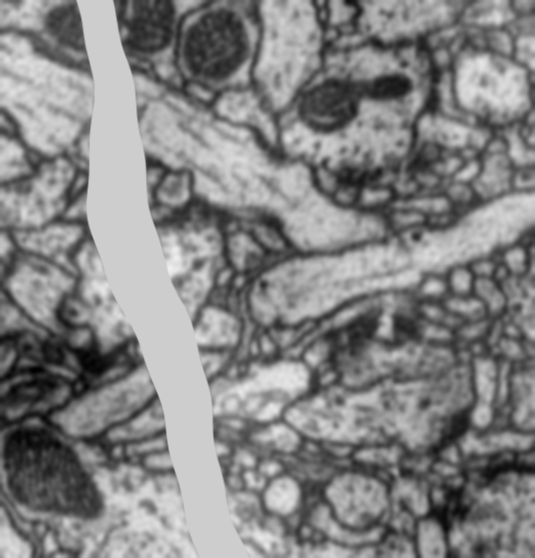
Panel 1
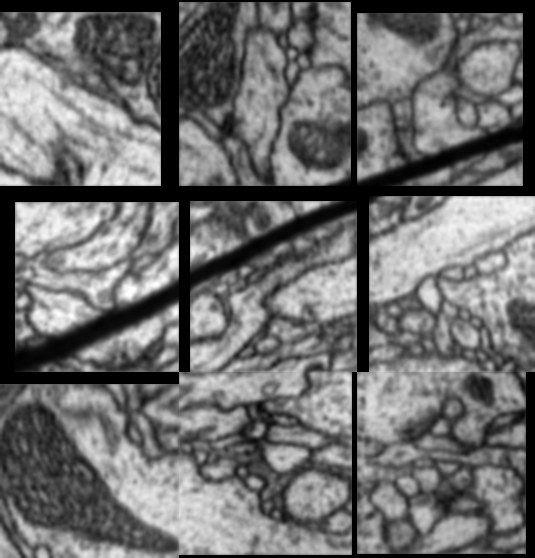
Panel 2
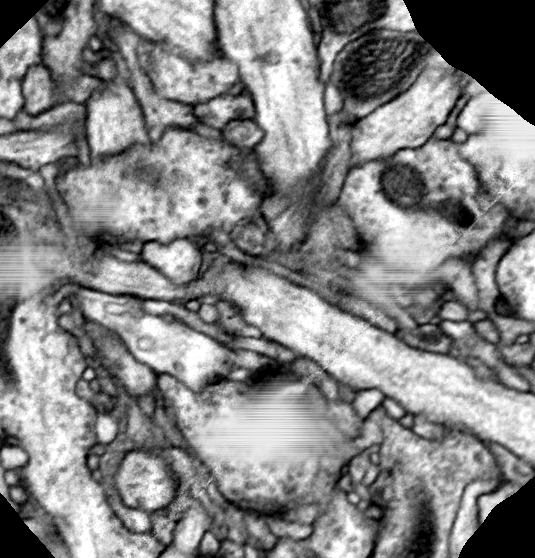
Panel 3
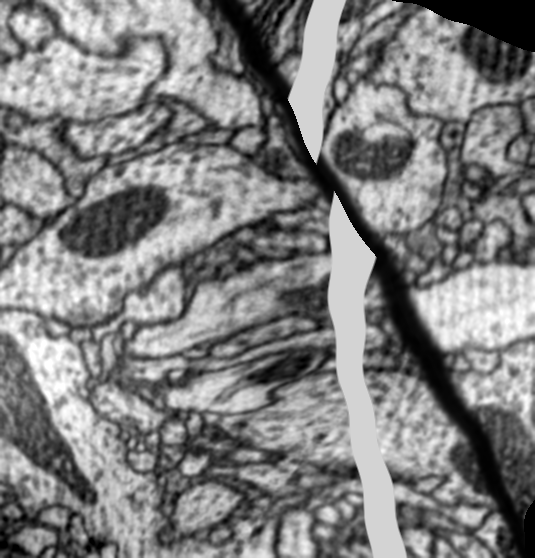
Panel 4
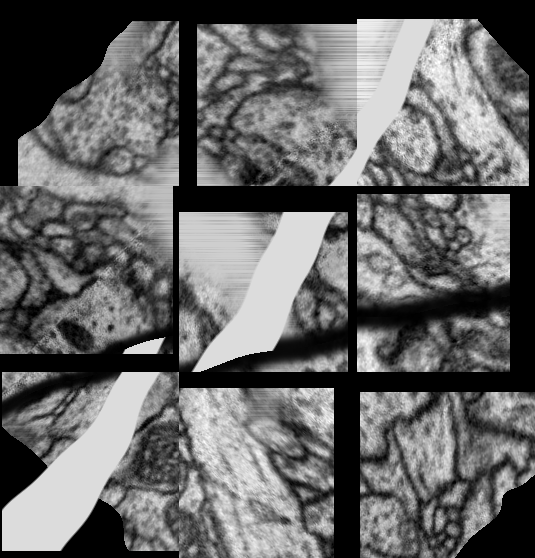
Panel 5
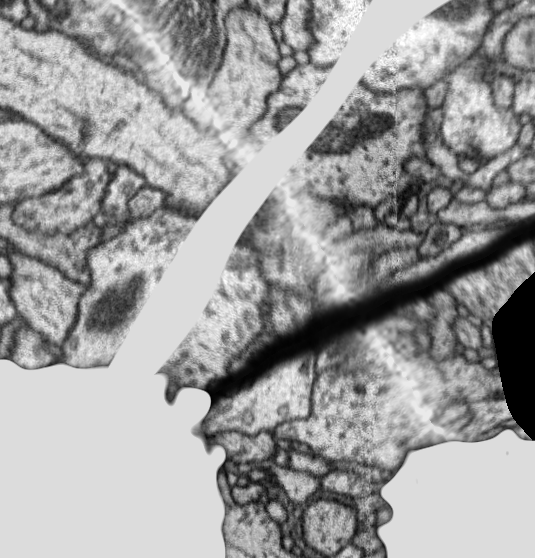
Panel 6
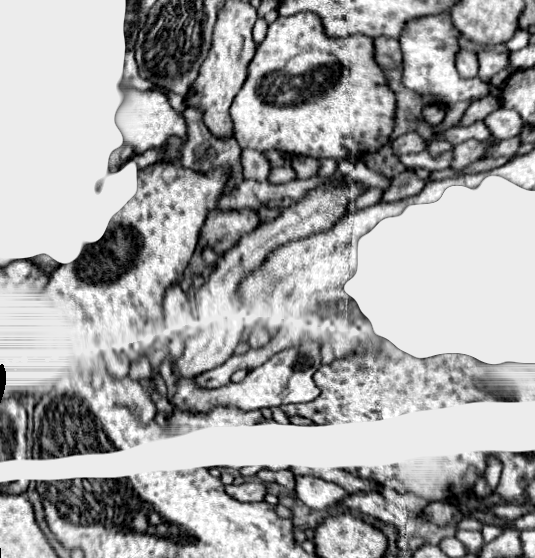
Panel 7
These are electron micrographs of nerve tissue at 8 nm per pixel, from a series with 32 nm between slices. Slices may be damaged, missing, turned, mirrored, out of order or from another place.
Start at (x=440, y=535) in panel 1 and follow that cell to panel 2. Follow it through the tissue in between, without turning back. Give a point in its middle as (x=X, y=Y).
(x=401, y=537)

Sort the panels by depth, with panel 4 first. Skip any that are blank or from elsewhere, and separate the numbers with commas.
4, 7, 2, 6, 3, 5, 1

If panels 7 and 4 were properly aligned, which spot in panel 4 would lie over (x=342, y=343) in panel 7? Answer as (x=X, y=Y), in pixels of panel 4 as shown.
(x=376, y=359)

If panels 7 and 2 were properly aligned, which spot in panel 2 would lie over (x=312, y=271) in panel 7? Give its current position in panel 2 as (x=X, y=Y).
(x=347, y=286)

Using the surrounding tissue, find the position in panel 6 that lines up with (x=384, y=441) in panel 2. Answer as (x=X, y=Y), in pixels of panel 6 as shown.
(x=390, y=466)

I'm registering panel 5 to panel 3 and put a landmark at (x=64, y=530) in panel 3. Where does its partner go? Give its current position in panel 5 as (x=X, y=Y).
(x=485, y=95)

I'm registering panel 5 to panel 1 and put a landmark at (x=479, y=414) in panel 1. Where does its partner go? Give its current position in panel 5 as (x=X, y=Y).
(x=254, y=86)

